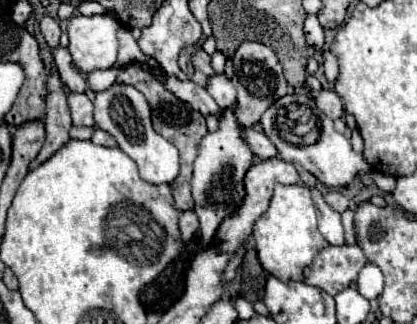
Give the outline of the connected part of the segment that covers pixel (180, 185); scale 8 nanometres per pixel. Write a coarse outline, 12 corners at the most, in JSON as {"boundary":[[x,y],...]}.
{"boundary":[[140,67],[124,69],[152,107],[154,131],[180,151],[172,181],[180,211],[194,207],[192,163],[206,135],[204,117]]}

